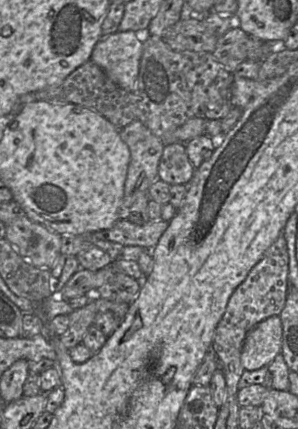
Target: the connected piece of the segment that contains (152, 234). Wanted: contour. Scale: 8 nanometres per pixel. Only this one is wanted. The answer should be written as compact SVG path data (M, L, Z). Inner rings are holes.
M119 219L112 228L93 232L92 237L124 246L136 245L153 249L168 228L169 222L163 219L150 219L145 224L138 225L129 219Z

